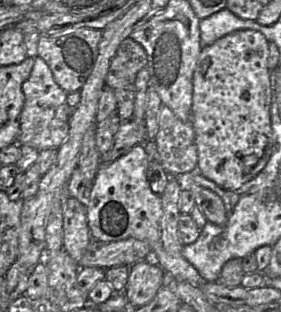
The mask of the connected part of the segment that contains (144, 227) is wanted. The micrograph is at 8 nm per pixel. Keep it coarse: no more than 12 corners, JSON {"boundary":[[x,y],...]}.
{"boundary":[[137,144],[101,164],[85,202],[91,238],[145,241],[167,274],[208,281],[161,240],[161,196]]}

